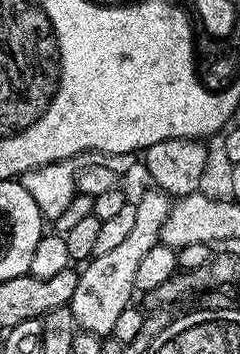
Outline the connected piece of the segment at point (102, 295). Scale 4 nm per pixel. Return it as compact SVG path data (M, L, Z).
M152 186L141 197L135 200L135 223L125 241L108 254L99 254L84 265L85 269L77 272L75 294L71 294L67 307L75 318L78 329L90 332L102 338L112 337L115 322L125 308L130 307L132 296L135 296L135 269L139 261L158 244L163 230L163 222L167 222L167 214L171 207L171 197L160 188Z

